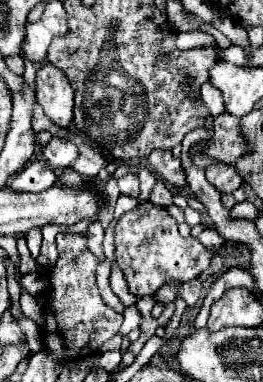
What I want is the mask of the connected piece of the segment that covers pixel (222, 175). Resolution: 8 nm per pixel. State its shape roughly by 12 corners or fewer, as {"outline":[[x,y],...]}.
{"outline":[[210,166],[206,178],[222,192],[240,188],[234,166]]}

